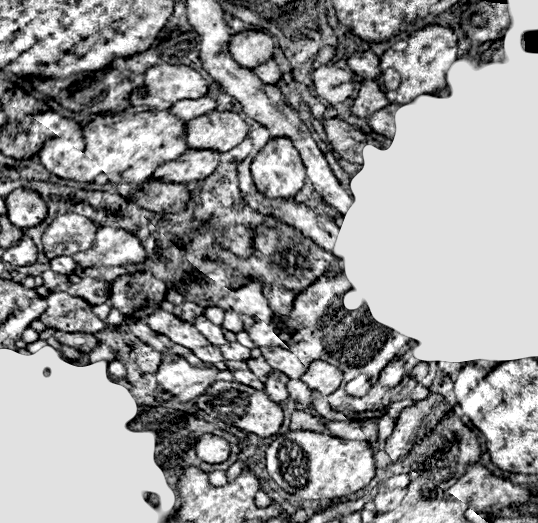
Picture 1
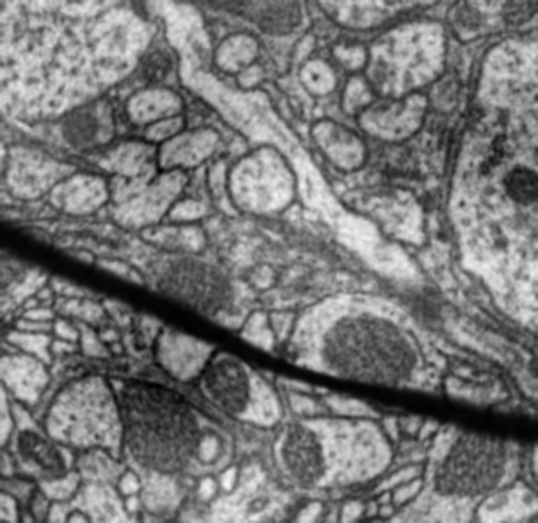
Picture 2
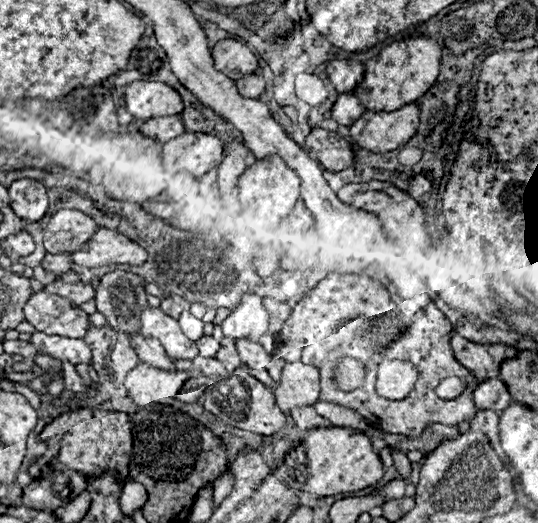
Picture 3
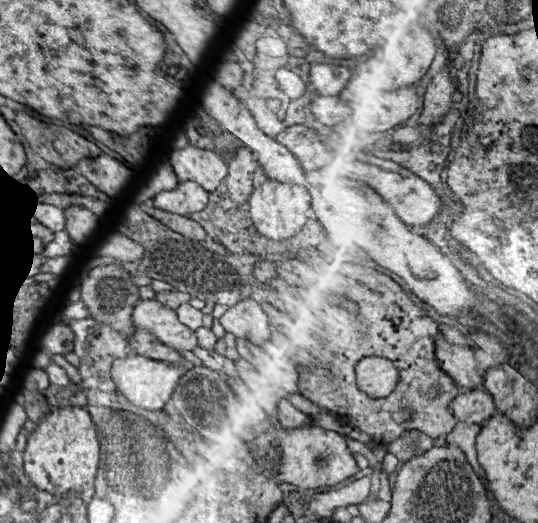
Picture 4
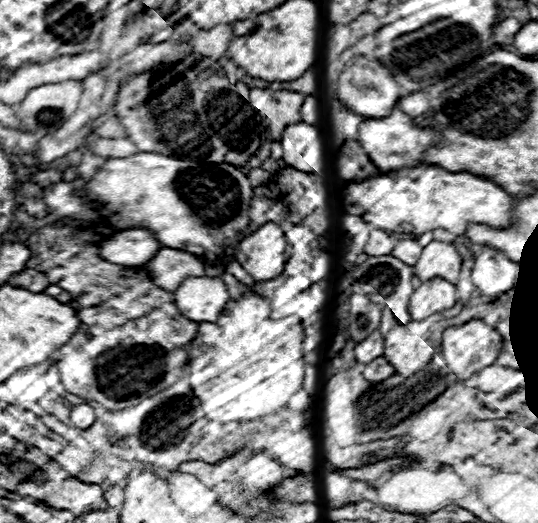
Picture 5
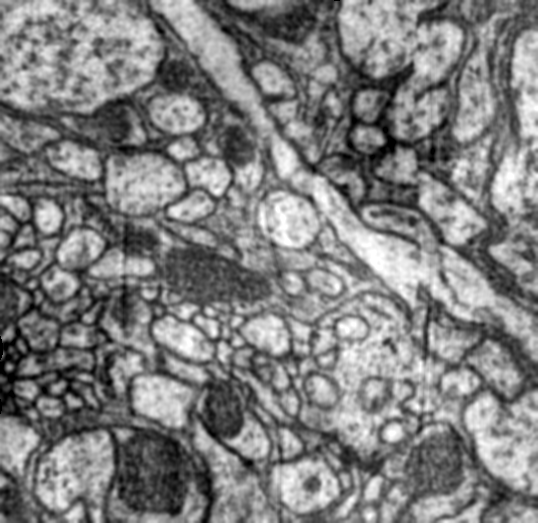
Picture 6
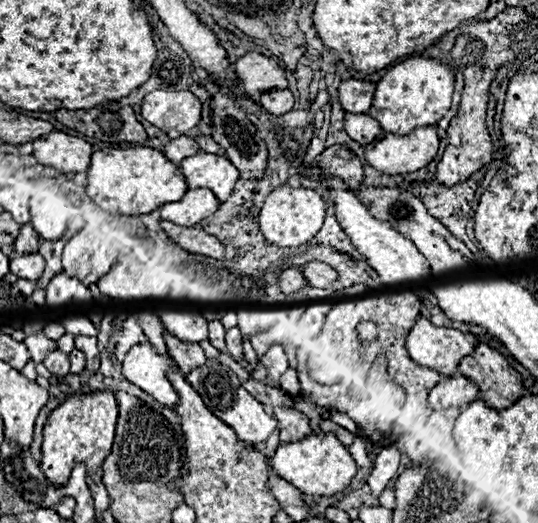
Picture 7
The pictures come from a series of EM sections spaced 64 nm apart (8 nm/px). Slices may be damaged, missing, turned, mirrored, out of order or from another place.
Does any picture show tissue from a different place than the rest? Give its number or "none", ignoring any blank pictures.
5

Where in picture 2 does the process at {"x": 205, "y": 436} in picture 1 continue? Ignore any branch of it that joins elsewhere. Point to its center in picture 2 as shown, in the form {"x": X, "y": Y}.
{"x": 210, "y": 447}

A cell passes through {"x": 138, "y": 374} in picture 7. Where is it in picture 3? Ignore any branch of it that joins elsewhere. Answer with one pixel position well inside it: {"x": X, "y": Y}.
{"x": 154, "y": 390}

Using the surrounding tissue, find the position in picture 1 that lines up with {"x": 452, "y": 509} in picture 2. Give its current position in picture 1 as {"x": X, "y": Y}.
{"x": 436, "y": 514}

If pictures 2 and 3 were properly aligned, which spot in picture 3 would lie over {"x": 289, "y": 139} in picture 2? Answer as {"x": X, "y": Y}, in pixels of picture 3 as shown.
{"x": 288, "y": 145}

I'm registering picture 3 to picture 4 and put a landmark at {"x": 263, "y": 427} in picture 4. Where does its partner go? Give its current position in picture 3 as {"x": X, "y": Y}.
{"x": 286, "y": 437}

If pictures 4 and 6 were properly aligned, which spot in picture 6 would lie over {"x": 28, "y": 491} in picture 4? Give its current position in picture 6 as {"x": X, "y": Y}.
{"x": 35, "y": 508}

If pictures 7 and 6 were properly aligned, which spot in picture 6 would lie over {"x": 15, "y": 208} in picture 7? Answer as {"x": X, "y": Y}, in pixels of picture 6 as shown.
{"x": 17, "y": 211}

